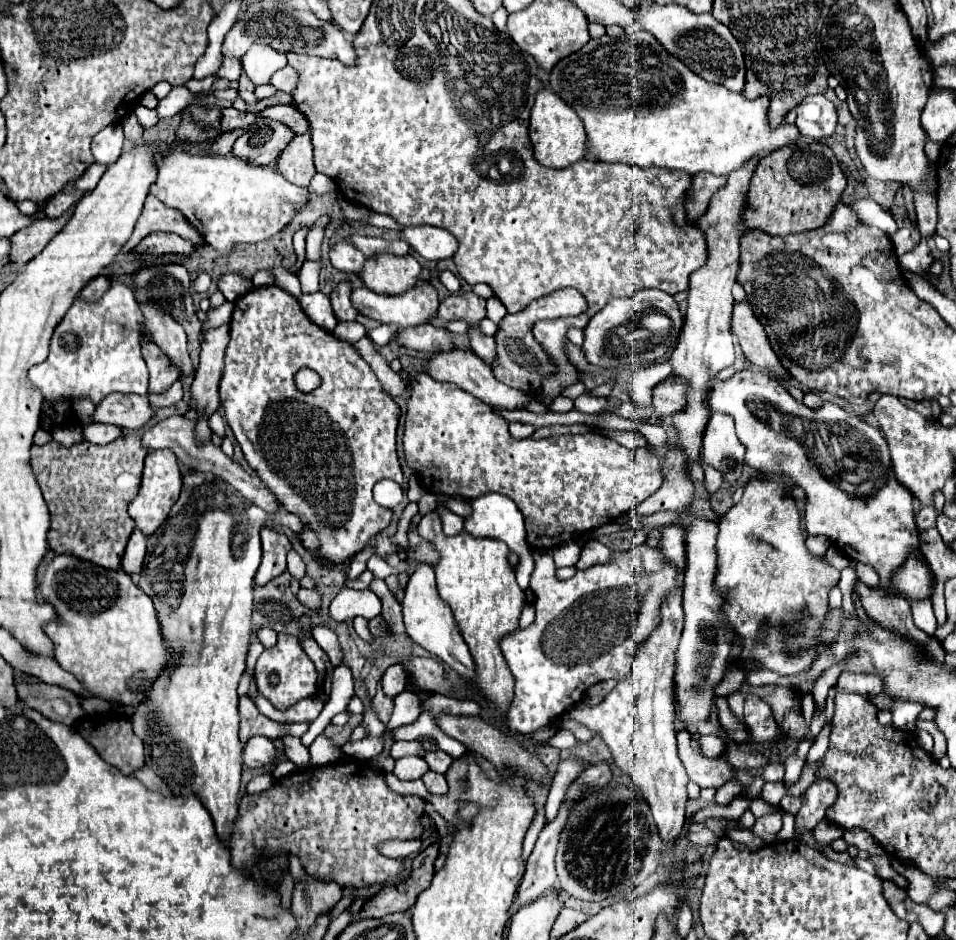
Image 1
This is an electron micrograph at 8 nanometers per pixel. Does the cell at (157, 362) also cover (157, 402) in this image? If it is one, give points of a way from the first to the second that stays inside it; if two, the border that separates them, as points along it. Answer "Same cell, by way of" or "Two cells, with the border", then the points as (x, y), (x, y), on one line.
Two cells, with the border (148, 395), (162, 394), (162, 392), (169, 390), (170, 386), (172, 386), (174, 382), (179, 381)

